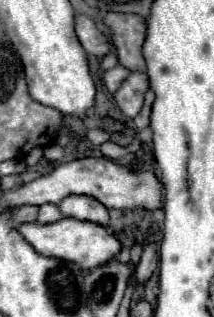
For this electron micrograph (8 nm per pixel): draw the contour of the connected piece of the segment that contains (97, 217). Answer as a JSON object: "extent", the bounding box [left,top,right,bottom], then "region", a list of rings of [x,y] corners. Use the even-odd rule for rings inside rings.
{"extent":[58,195,108,225],"region":[[[68,195],[58,203],[64,217],[108,225],[108,209],[88,195]]]}

